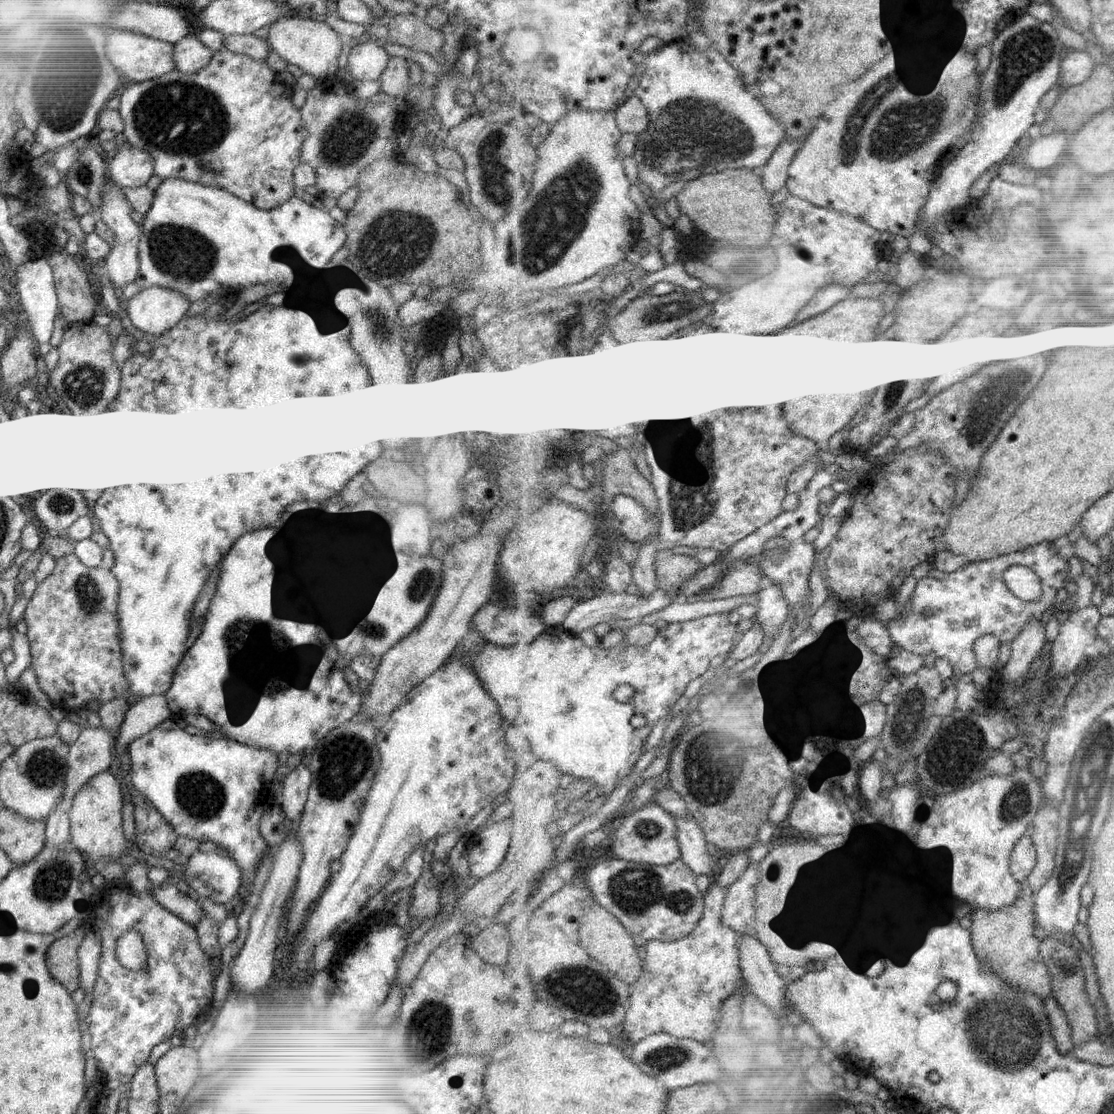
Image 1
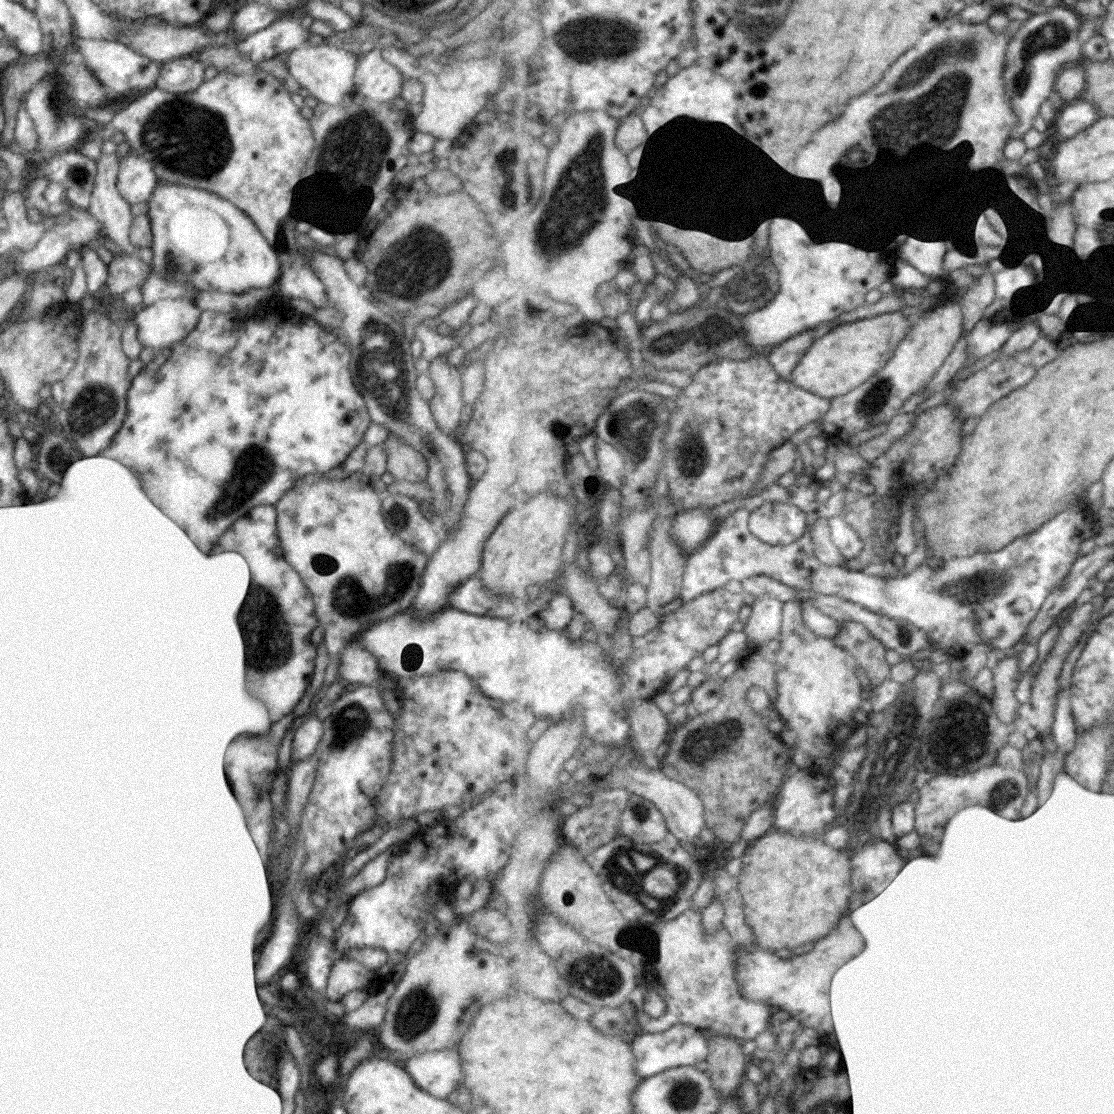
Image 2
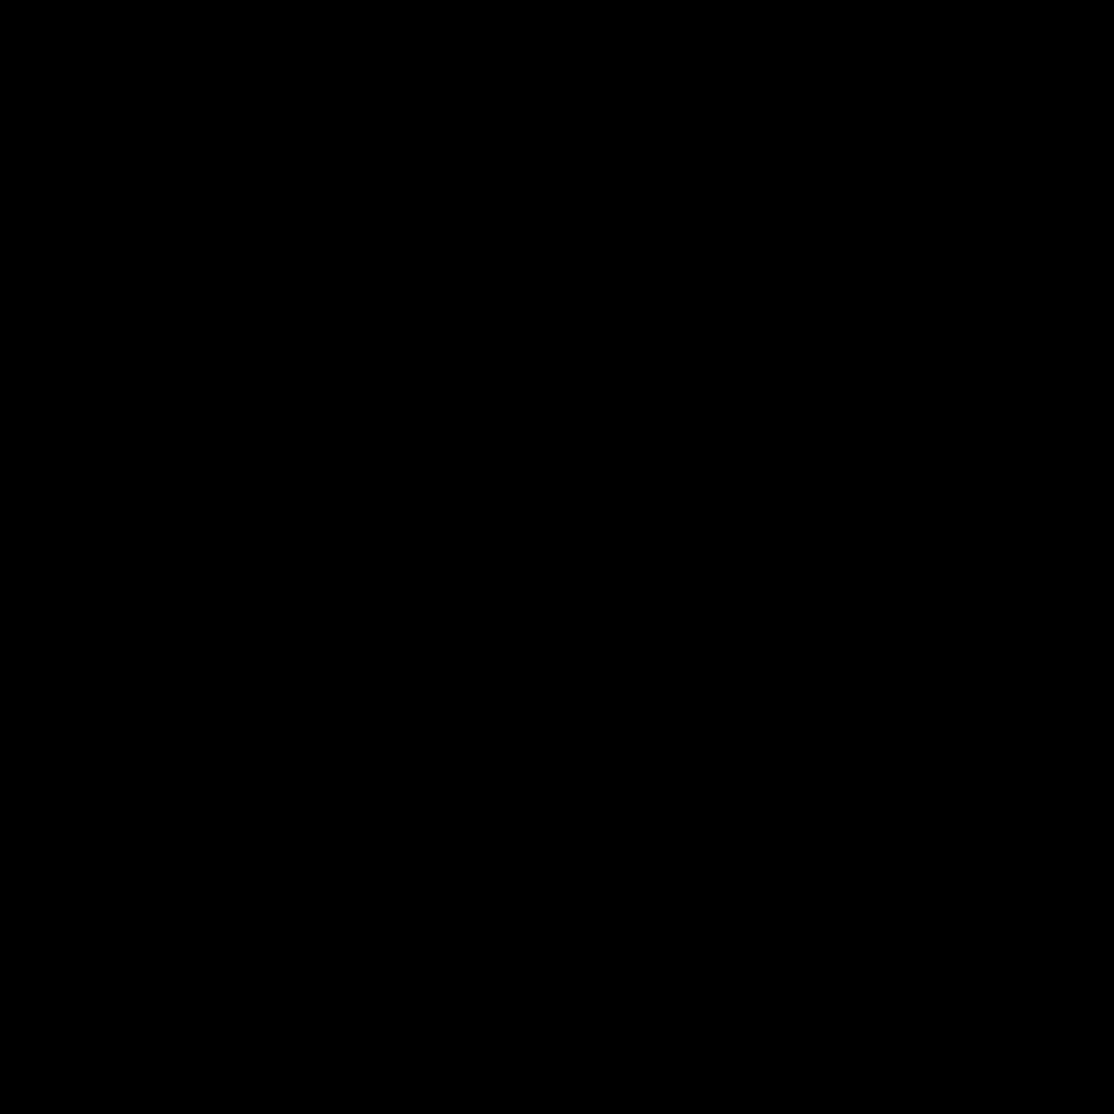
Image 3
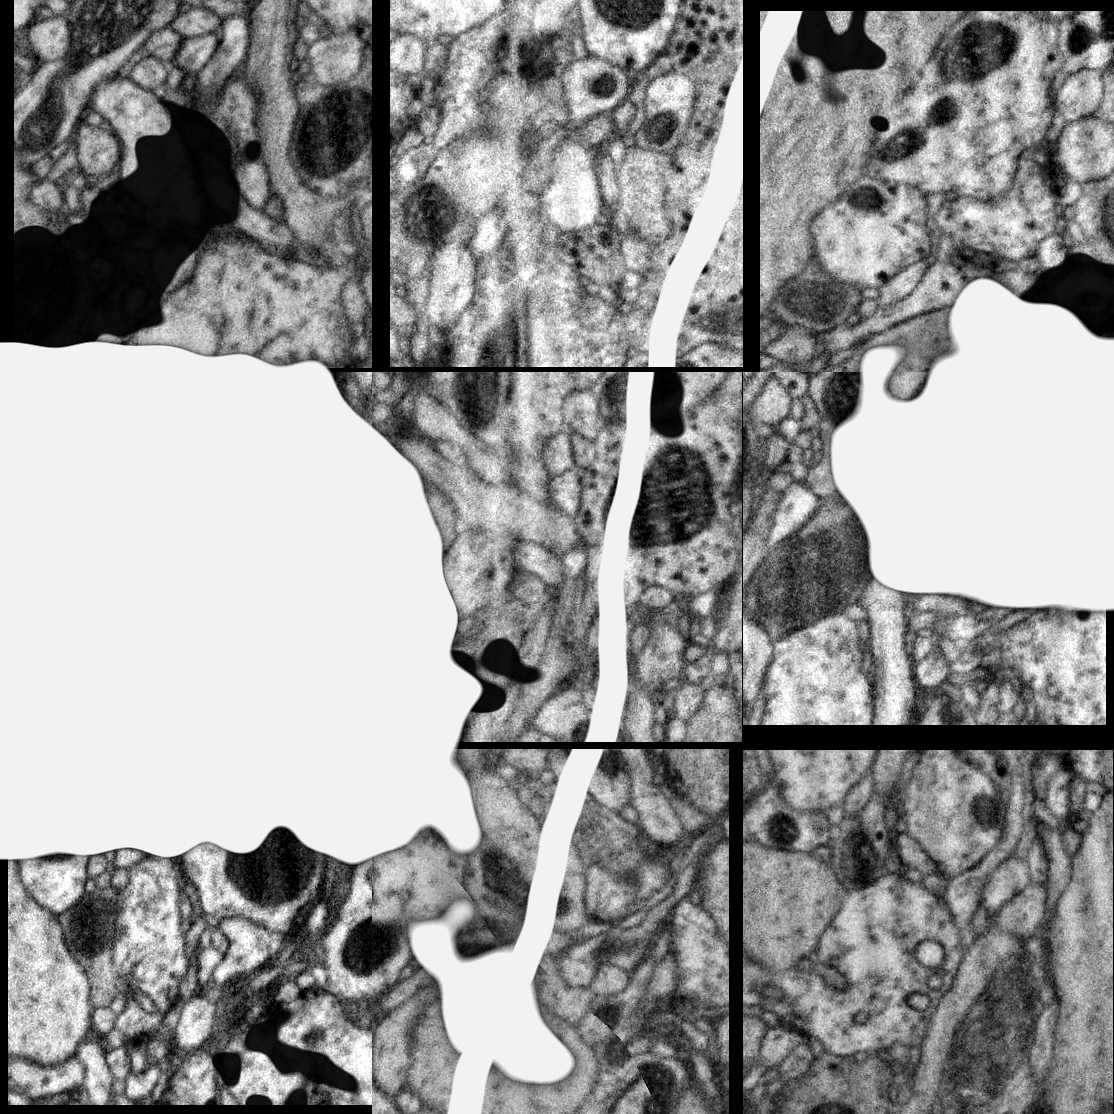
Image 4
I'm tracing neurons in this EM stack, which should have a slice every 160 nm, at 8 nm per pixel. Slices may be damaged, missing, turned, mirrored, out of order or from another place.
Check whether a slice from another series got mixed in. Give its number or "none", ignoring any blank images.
none

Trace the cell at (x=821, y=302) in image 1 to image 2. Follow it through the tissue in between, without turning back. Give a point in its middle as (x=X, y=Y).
(x=787, y=357)

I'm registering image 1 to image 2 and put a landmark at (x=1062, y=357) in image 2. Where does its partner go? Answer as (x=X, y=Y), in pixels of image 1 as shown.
(x=1063, y=366)

